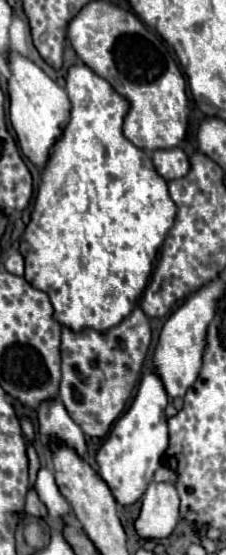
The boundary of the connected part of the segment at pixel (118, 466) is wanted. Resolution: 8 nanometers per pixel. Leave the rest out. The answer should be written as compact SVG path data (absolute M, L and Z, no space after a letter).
M150 370L148 374L142 376L132 406L124 416L118 418L108 438L96 452L96 462L98 462L96 472L112 490L116 502L122 506L130 506L142 498L144 490L152 482L154 472L162 462L162 454L168 448L168 426L164 414L166 404L168 404L166 390L160 378Z

